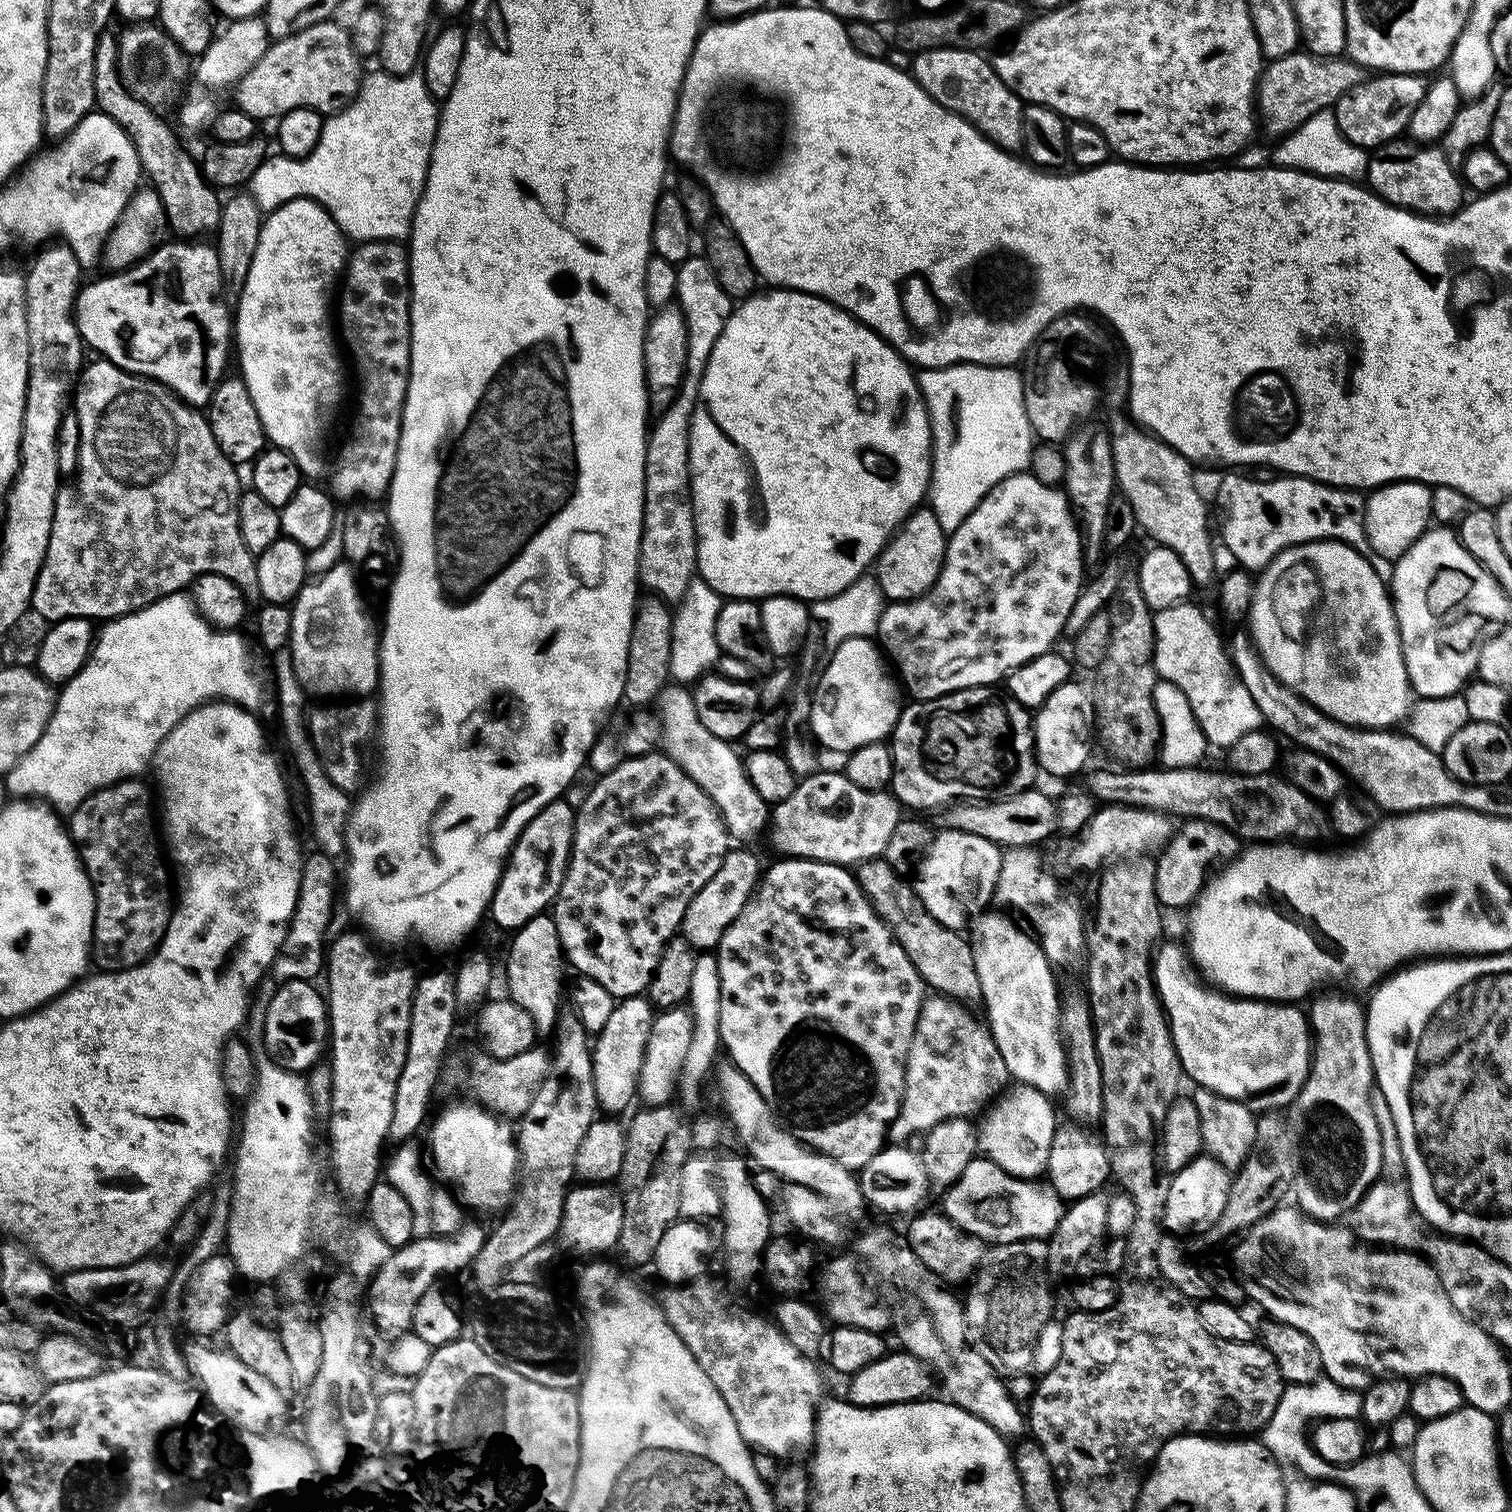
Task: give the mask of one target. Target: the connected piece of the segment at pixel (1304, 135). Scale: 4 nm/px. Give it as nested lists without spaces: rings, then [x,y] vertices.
[[[1325,110],[1289,132],[1279,141],[1272,152],[1271,163],[1281,168],[1295,168],[1301,172],[1311,172],[1314,176],[1339,178],[1349,182],[1363,177],[1368,171],[1369,153],[1357,144],[1351,144],[1342,133],[1336,121],[1336,113]]]

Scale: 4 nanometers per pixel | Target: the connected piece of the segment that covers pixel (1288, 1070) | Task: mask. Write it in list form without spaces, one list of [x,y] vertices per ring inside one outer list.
[[[1161,943],[1155,949],[1152,962],[1152,978],[1156,981],[1156,995],[1160,997],[1160,1004],[1164,1008],[1164,1015],[1168,1018],[1168,1028],[1172,1031],[1172,1041],[1176,1047],[1176,1053],[1180,1059],[1180,1067],[1183,1075],[1193,1080],[1193,1085],[1205,1088],[1211,1092],[1222,1094],[1226,1098],[1234,1098],[1242,1102],[1253,1112],[1275,1112],[1284,1110],[1284,1107],[1295,1105],[1296,1095],[1302,1090],[1302,1086],[1308,1077],[1308,1071],[1312,1069],[1312,1049],[1314,1047],[1314,1037],[1310,1031],[1308,1017],[1303,1011],[1299,1012],[1299,1007],[1293,1006],[1288,1002],[1269,1002],[1266,1000],[1254,1000],[1251,998],[1237,998],[1231,994],[1225,994],[1215,987],[1209,986],[1198,975],[1197,969],[1190,963],[1190,957],[1183,947],[1176,944]]]

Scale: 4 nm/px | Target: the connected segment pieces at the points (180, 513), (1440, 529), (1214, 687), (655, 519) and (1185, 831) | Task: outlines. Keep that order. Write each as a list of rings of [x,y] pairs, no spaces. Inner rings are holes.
[[[98,358],[98,366],[106,370],[106,378],[86,380],[86,374],[81,371],[78,383],[82,385],[84,392],[74,394],[74,419],[82,422],[74,469],[74,488],[84,490],[84,512],[82,516],[52,516],[52,529],[44,555],[46,568],[41,568],[42,576],[37,576],[32,591],[30,606],[38,606],[35,615],[39,619],[48,620],[47,622],[66,618],[107,622],[136,612],[156,600],[163,600],[165,596],[175,596],[187,589],[196,577],[206,574],[230,578],[240,587],[245,597],[255,597],[258,593],[256,556],[242,542],[238,522],[240,506],[238,491],[236,492],[236,472],[232,469],[235,467],[233,461],[222,454],[212,429],[185,403],[176,410],[176,418],[190,420],[190,426],[188,430],[184,430],[184,438],[180,442],[174,442],[174,454],[162,454],[162,458],[150,464],[146,470],[138,470],[134,474],[132,470],[130,474],[114,474],[114,468],[98,464],[90,444],[92,432],[106,430],[108,422],[112,422],[108,414],[104,414],[106,408],[102,410],[102,406],[126,382],[158,386],[160,381],[138,375],[133,380],[124,380],[124,376],[114,370],[113,364],[106,366],[106,359],[103,358]]]
[[[1432,526],[1427,531],[1421,533],[1419,537],[1409,546],[1408,551],[1395,561],[1396,569],[1392,572],[1392,580],[1390,576],[1390,595],[1392,597],[1392,606],[1396,609],[1396,625],[1400,628],[1400,645],[1404,651],[1404,665],[1408,671],[1408,681],[1412,684],[1412,691],[1417,697],[1428,697],[1430,699],[1438,699],[1443,696],[1455,696],[1473,679],[1476,672],[1476,660],[1480,656],[1479,647],[1485,640],[1494,638],[1504,625],[1509,623],[1508,604],[1510,598],[1498,586],[1495,578],[1487,572],[1487,570],[1476,561],[1467,550],[1462,547],[1458,539],[1457,533],[1452,532],[1448,526]]]
[[[1180,601],[1153,615],[1153,660],[1157,675],[1180,687],[1188,698],[1207,743],[1224,750],[1240,741],[1246,733],[1259,731],[1265,721],[1249,690],[1242,686],[1234,673],[1225,643],[1223,646],[1215,626],[1192,603]]]
[[[693,254],[688,259],[682,261],[676,269],[676,295],[675,303],[678,305],[681,312],[684,314],[686,322],[686,330],[688,331],[688,357],[686,358],[686,366],[684,367],[684,381],[680,383],[680,389],[676,392],[676,397],[672,399],[672,405],[669,408],[663,409],[659,413],[660,416],[655,417],[654,423],[651,425],[650,431],[647,433],[648,445],[646,446],[646,462],[644,463],[644,529],[640,535],[640,571],[638,580],[641,585],[644,584],[649,588],[653,597],[659,598],[665,602],[679,602],[686,594],[687,586],[691,583],[694,573],[697,571],[696,566],[696,527],[694,526],[694,514],[692,513],[692,471],[688,463],[690,462],[690,426],[692,425],[692,411],[695,410],[700,394],[700,380],[704,377],[704,371],[708,365],[710,354],[714,350],[714,342],[718,342],[718,338],[722,334],[722,330],[726,326],[726,322],[732,317],[734,307],[733,297],[726,294],[726,290],[722,290],[722,286],[718,286],[716,275],[712,273],[712,268],[708,265],[707,260],[703,255]]]
[[[1197,818],[1185,819],[1182,824],[1184,825],[1181,828],[1179,825],[1173,831],[1167,844],[1160,849],[1154,860],[1156,866],[1154,886],[1165,909],[1184,907],[1187,909],[1195,904],[1214,870],[1223,869],[1231,864],[1242,851],[1241,838],[1229,827]]]

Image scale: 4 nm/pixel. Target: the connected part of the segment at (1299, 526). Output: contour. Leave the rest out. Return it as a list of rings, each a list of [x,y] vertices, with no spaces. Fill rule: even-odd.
[[[1238,474],[1223,476],[1218,492],[1226,498],[1228,513],[1224,516],[1224,536],[1222,543],[1230,548],[1241,569],[1249,573],[1259,573],[1282,550],[1299,544],[1309,544],[1315,540],[1337,540],[1349,544],[1354,550],[1368,554],[1372,552],[1370,542],[1364,533],[1364,513],[1359,493],[1349,489],[1318,483],[1304,476],[1277,476],[1274,480],[1254,480]]]

